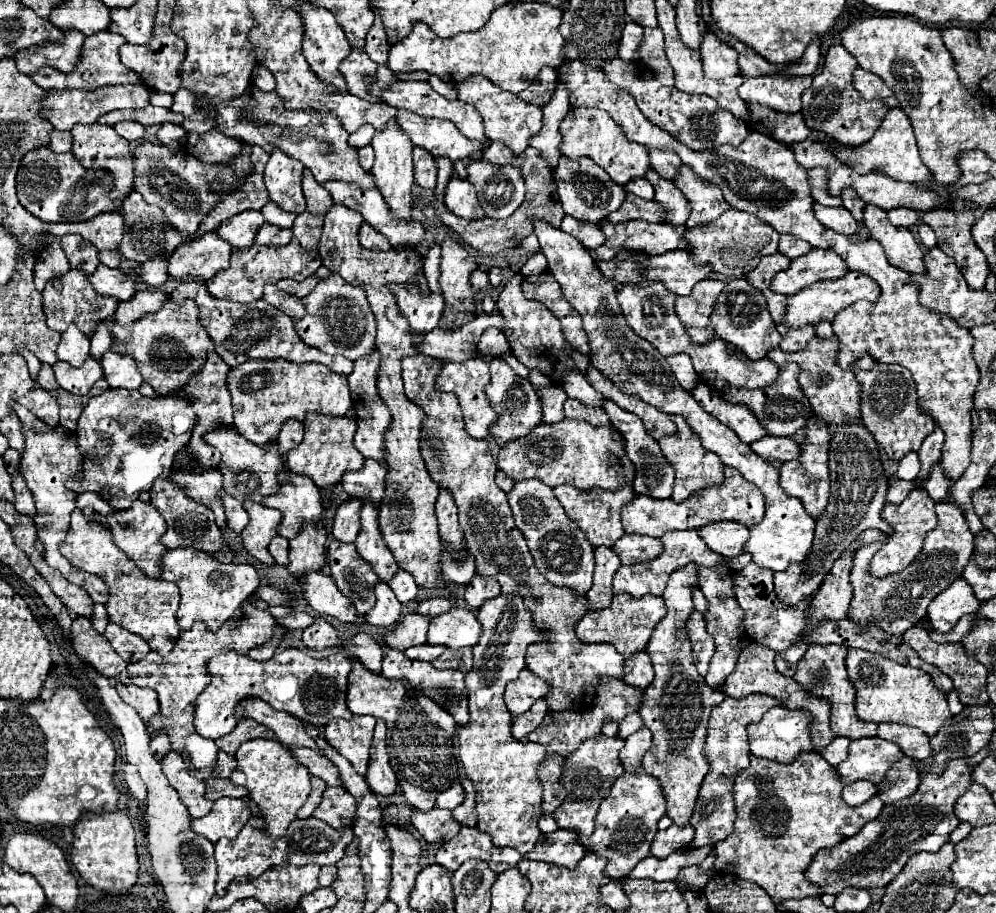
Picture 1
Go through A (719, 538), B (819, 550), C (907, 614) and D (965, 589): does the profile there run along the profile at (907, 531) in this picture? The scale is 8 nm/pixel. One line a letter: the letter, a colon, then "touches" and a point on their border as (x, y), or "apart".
A: apart
B: touches (881, 510)
C: touches (912, 561)
D: apart

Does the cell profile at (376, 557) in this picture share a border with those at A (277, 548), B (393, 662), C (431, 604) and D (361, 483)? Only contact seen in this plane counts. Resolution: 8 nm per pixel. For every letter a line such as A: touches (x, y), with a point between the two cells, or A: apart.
A: apart
B: apart
C: apart
D: touches (369, 500)

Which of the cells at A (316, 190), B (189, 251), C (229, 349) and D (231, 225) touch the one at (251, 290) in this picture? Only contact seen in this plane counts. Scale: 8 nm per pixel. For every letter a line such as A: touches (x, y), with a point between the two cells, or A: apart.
A: touches (314, 214)
B: touches (223, 268)
C: touches (228, 299)
D: touches (242, 247)

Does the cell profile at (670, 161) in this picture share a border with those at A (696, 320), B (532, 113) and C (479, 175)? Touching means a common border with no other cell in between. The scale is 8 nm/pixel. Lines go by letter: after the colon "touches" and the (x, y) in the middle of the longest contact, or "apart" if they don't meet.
A: apart
B: apart
C: apart

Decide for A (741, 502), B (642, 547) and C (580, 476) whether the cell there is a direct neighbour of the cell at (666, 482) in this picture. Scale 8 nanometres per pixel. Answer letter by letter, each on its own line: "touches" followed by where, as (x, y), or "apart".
A: touches (653, 496)
B: apart
C: touches (626, 451)

